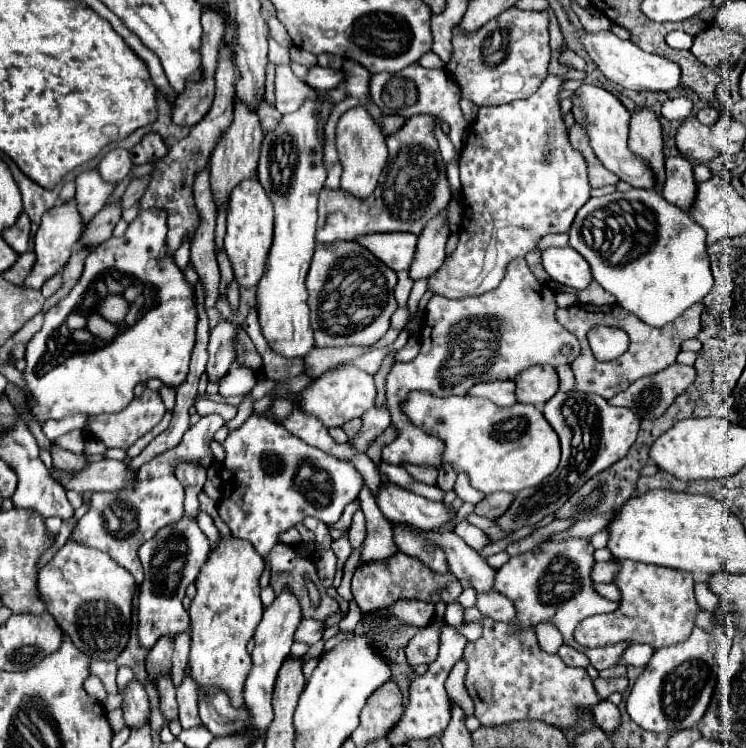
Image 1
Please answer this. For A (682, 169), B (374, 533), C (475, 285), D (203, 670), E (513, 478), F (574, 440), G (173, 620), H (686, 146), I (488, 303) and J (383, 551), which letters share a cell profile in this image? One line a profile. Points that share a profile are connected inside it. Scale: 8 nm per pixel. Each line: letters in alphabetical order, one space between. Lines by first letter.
A
B J
C
D
E
F
G
H
I

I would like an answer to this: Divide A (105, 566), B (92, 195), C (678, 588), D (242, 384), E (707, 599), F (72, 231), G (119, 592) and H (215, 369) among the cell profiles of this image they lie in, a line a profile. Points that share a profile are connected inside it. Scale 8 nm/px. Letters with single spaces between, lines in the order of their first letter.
A G
B
C
D
E
F
H

